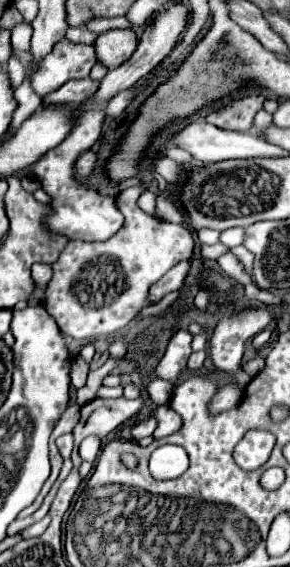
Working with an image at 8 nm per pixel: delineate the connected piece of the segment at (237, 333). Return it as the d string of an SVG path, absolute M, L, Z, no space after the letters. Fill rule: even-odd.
M247 309L239 315L223 317L211 337L211 353L215 367L227 373L235 373L235 379L243 385L247 381L247 375L241 369L245 341L263 331L269 321L269 309Z

